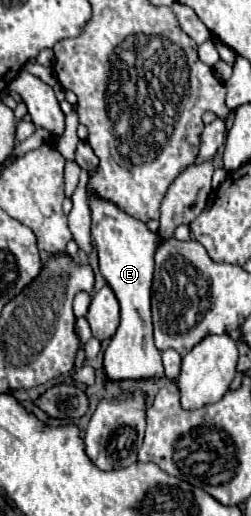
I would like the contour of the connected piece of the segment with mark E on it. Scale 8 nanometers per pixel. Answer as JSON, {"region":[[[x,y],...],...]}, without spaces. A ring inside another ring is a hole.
{"region":[[[89,196],[91,210],[91,236],[99,252],[99,270],[107,284],[113,288],[121,304],[121,324],[105,350],[105,376],[109,380],[121,378],[159,378],[163,376],[161,352],[153,344],[151,324],[151,278],[153,254],[159,246],[159,234],[151,232],[141,220],[119,210],[113,202]]]}

